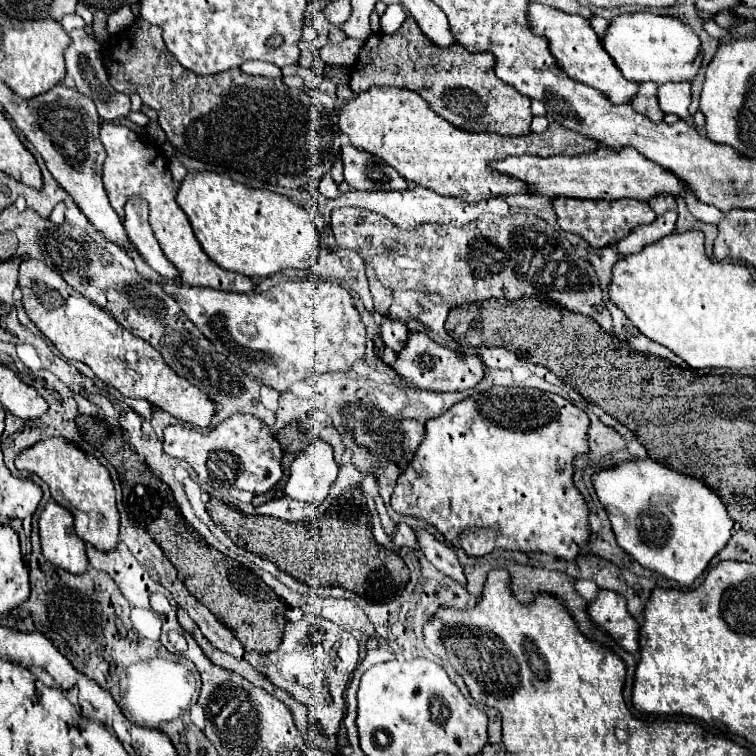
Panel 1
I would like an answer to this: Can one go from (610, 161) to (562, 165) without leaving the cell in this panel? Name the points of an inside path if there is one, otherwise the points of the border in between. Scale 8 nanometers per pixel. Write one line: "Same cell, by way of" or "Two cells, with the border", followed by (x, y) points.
Same cell, by way of (586, 165)

